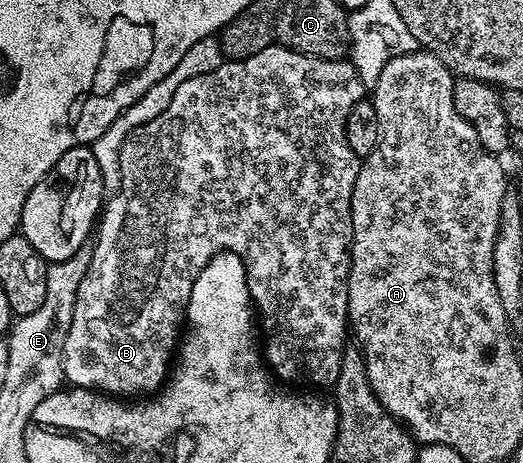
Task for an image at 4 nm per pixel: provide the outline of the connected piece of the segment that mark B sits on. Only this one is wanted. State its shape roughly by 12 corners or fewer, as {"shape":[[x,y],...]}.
{"shape":[[347,59],[190,78],[120,148],[65,381],[155,393],[242,258],[266,363],[335,385]]}

